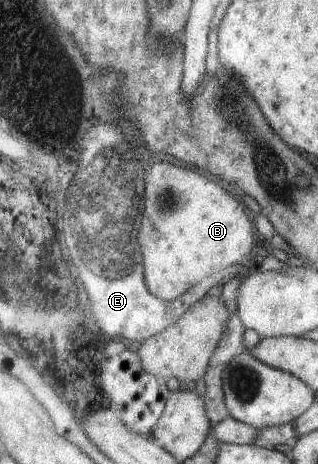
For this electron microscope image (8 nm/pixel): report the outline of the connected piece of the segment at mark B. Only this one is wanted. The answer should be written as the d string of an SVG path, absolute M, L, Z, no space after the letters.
M156 162L150 167L146 176L146 206L143 206L142 226L138 240L144 248L146 260L145 276L148 288L158 297L166 301L176 300L188 292L192 286L202 282L204 278L226 270L231 273L237 263L254 248L254 224L242 206L241 198L234 198L228 190L218 184L218 178L206 176L206 172L198 172L197 168L185 168L183 165Z

